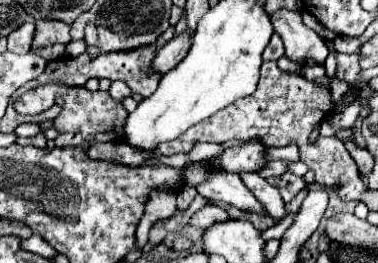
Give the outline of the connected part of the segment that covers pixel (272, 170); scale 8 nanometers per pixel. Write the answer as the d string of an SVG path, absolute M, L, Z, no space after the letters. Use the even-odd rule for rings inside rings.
M274 160L274 162L270 162L266 168L260 170L260 176L262 176L262 178L282 176L286 170L288 170L288 162L286 162L286 160Z

